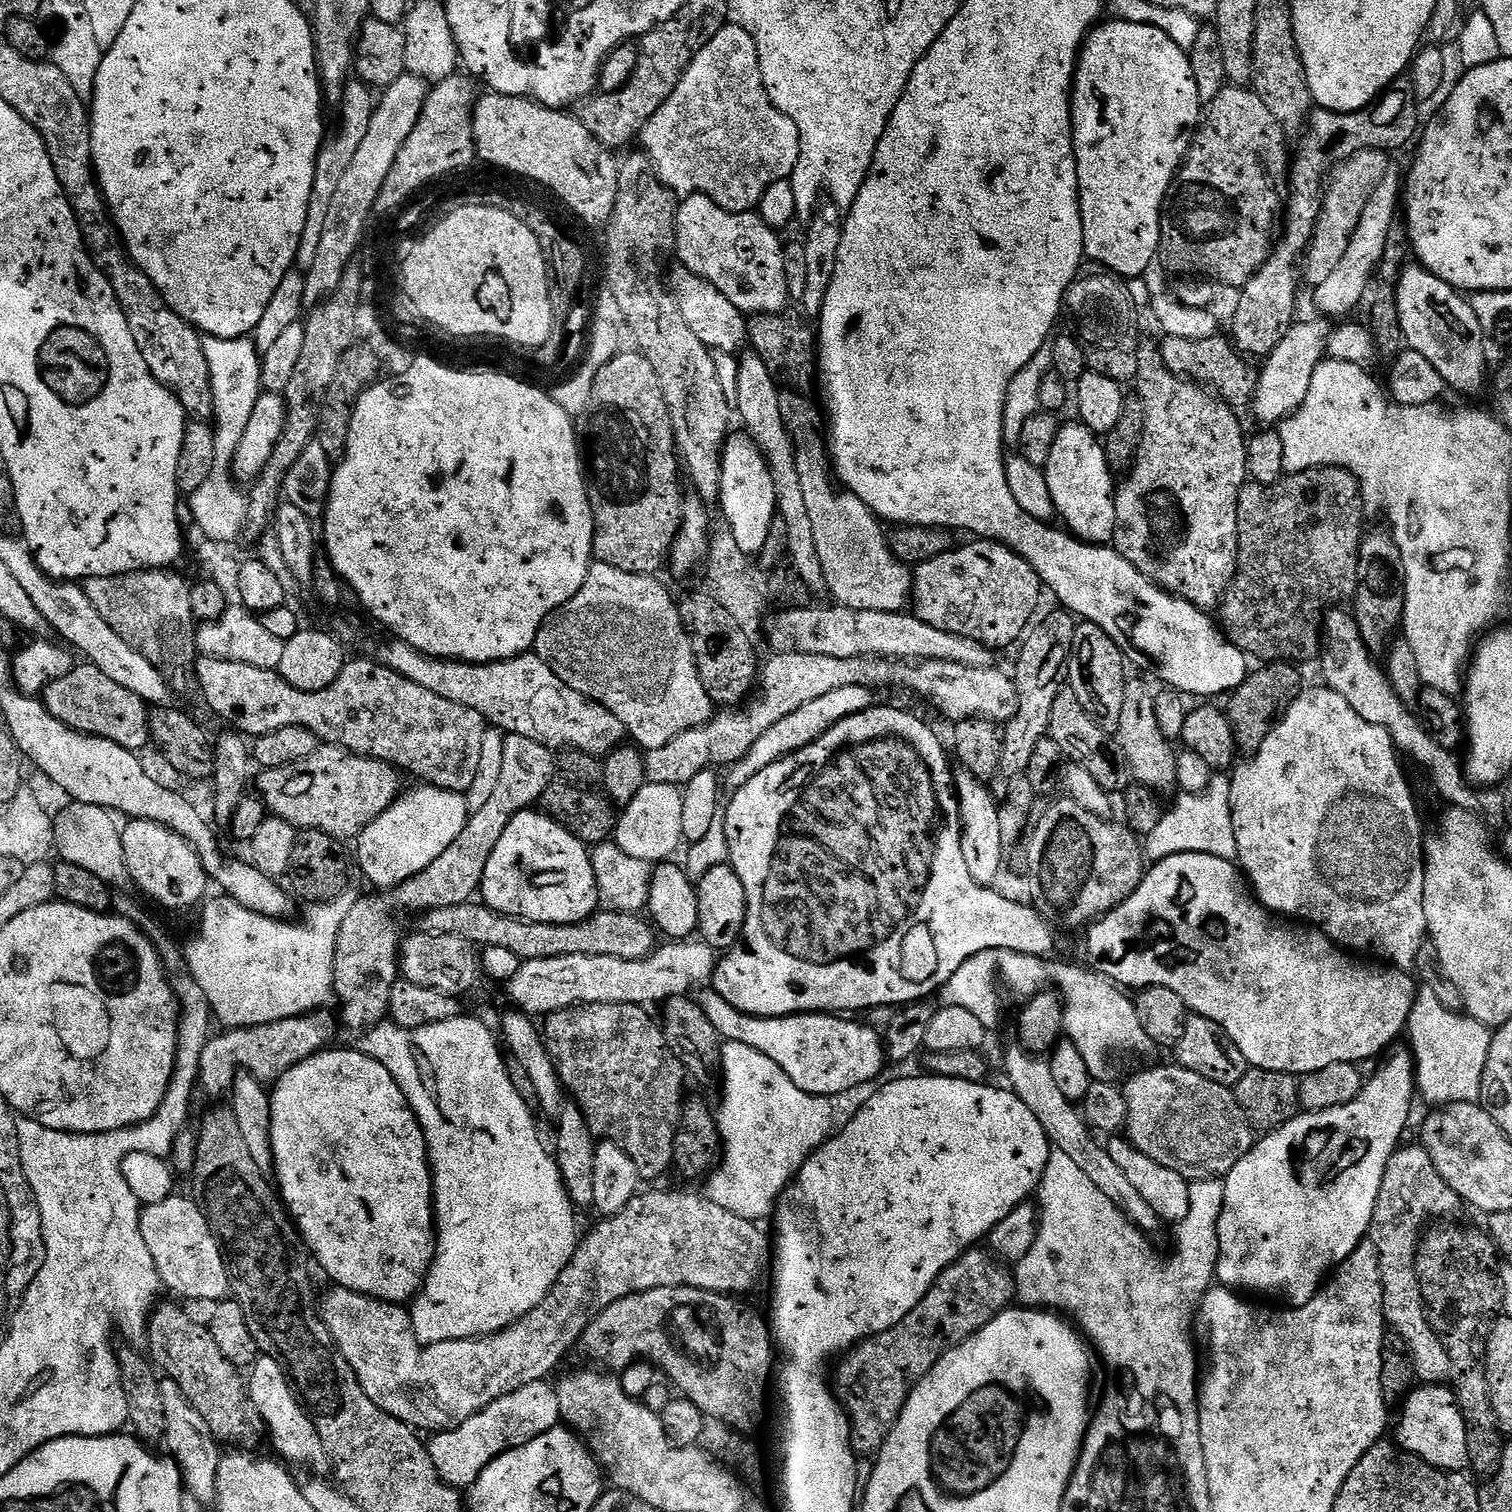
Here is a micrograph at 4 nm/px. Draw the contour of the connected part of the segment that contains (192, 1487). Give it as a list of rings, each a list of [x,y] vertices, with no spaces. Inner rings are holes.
[[[165,1379],[162,1384],[162,1406],[166,1406],[166,1430],[164,1431],[163,1443],[168,1444],[167,1455],[175,1460],[180,1466],[182,1483],[196,1500],[201,1500],[209,1506],[216,1503],[216,1487],[218,1486],[218,1466],[222,1455],[221,1445],[216,1435],[210,1430],[210,1426],[190,1406],[190,1402],[178,1390],[174,1381]]]

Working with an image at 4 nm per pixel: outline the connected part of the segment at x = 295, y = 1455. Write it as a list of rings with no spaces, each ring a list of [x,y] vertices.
[[[261,1354],[247,1369],[246,1383],[248,1397],[265,1426],[267,1439],[269,1441],[272,1439],[273,1446],[285,1456],[283,1459],[289,1465],[305,1464],[308,1468],[327,1469],[330,1461],[322,1446],[322,1438],[318,1438],[318,1430],[314,1430],[314,1422],[310,1422],[306,1410],[294,1398],[282,1366],[278,1366],[274,1358]]]

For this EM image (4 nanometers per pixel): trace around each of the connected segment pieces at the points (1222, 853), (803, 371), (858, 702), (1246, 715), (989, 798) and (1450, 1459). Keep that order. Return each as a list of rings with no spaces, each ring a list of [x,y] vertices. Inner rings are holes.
[[[1224,774],[1213,775],[1204,792],[1177,795],[1176,809],[1161,815],[1151,825],[1148,841],[1142,847],[1149,861],[1165,860],[1174,854],[1197,852],[1214,858],[1235,861],[1238,857],[1238,842],[1234,838],[1232,811],[1230,810],[1231,779]]]
[[[788,314],[753,315],[748,320],[747,343],[766,362],[766,370],[770,370],[781,389],[808,394],[818,384],[818,336],[800,320],[791,320]]]
[[[846,686],[842,690],[834,690],[834,694],[826,694],[823,698],[814,698],[814,702],[806,702],[806,706],[801,706],[794,714],[782,718],[782,722],[778,722],[778,726],[770,726],[770,730],[766,730],[766,734],[762,734],[762,738],[758,738],[758,742],[754,742],[754,746],[745,756],[737,764],[731,765],[729,772],[732,773],[729,774],[728,780],[726,776],[727,787],[728,784],[729,789],[732,790],[742,787],[746,782],[750,782],[750,778],[754,778],[754,774],[766,770],[766,766],[778,762],[791,752],[797,752],[810,746],[819,736],[826,734],[826,730],[830,730],[830,726],[842,722],[842,718],[873,707],[872,696],[874,696],[873,689],[862,686]]]
[[[1268,662],[1260,669],[1249,671],[1248,677],[1238,686],[1236,691],[1227,697],[1226,715],[1234,730],[1234,742],[1237,753],[1251,758],[1266,742],[1270,730],[1280,723],[1280,720],[1290,710],[1290,706],[1300,696],[1300,672],[1292,662]]]
[[[963,770],[954,776],[956,800],[960,803],[960,837],[962,838],[962,855],[966,858],[966,867],[974,882],[985,886],[995,885],[1000,876],[1000,867],[1004,864],[1006,845],[1002,842],[1002,826],[998,826],[1000,805],[992,789],[985,781],[974,778],[974,774]]]
[[[1417,1387],[1408,1393],[1402,1407],[1394,1437],[1399,1447],[1444,1472],[1464,1472],[1469,1467],[1466,1422],[1451,1387]]]

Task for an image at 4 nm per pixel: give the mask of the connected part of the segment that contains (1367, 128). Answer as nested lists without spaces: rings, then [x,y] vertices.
[[[1411,86],[1400,87],[1389,87],[1371,105],[1367,114],[1363,111],[1331,112],[1329,108],[1313,107],[1312,114],[1308,117],[1308,127],[1299,137],[1298,143],[1300,145],[1297,148],[1295,145],[1294,155],[1290,160],[1288,199],[1282,213],[1282,227],[1275,237],[1272,251],[1268,253],[1266,262],[1257,270],[1256,275],[1250,278],[1250,282],[1246,282],[1244,287],[1239,289],[1240,301],[1237,302],[1236,309],[1232,312],[1232,333],[1230,333],[1230,336],[1236,345],[1236,351],[1240,353],[1241,357],[1268,357],[1276,349],[1278,342],[1282,342],[1282,338],[1286,338],[1286,334],[1292,329],[1292,325],[1297,323],[1296,303],[1300,300],[1300,284],[1302,285],[1304,280],[1304,261],[1308,258],[1308,248],[1312,245],[1312,239],[1316,233],[1318,218],[1322,214],[1322,206],[1324,205],[1326,185],[1329,183],[1332,173],[1341,164],[1346,163],[1350,158],[1354,158],[1354,154],[1358,154],[1362,150],[1378,150],[1379,152],[1395,154],[1399,148],[1406,147],[1412,139],[1412,143],[1417,139],[1422,128],[1422,119],[1420,120],[1421,105],[1418,103]]]

